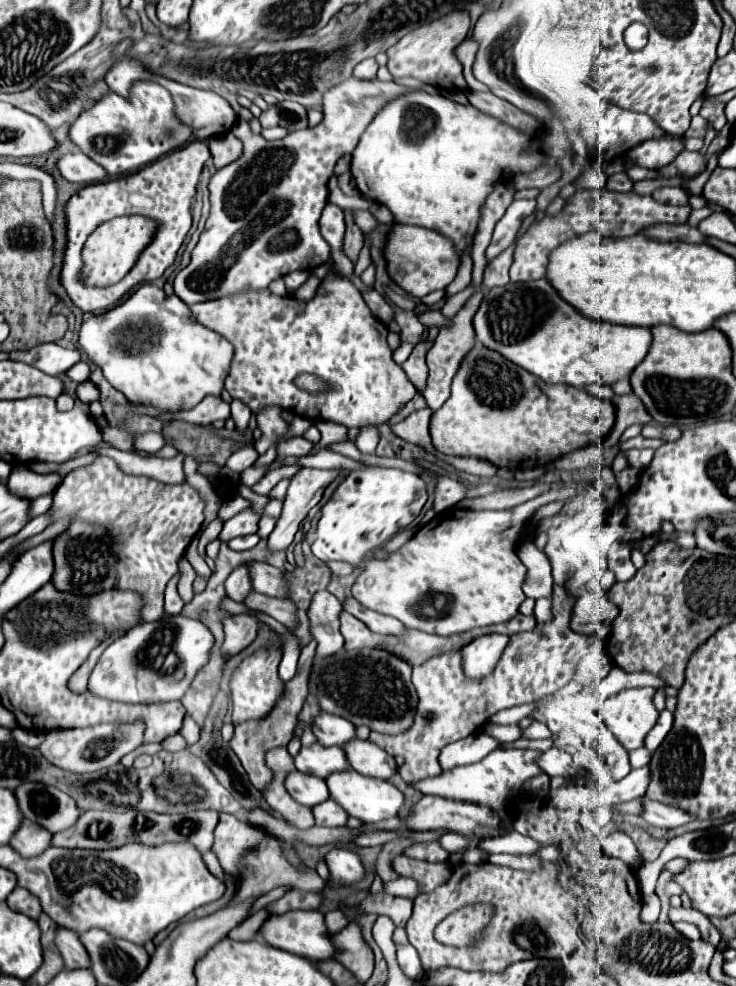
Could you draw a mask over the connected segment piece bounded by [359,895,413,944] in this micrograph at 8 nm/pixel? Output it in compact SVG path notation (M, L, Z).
M369 895L359 909L387 909L387 915L395 921L396 930L393 934L393 941L401 944L409 943L405 933L405 923L412 915L413 901L403 899L403 897L393 897L393 895Z

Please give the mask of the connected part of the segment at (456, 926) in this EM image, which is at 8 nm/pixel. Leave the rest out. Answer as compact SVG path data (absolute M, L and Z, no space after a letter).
M489 905L463 907L437 925L435 939L445 945L469 945L485 921L489 921L489 915L493 915Z

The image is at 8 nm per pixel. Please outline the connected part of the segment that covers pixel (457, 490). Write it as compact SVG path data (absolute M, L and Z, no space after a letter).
M439 475L439 483L435 487L435 505L433 509L437 513L445 511L445 509L451 509L455 507L465 495L467 495L467 485L455 481L447 476Z

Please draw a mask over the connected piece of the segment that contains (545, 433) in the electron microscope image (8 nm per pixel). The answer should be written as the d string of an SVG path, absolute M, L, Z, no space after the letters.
M475 341L473 349L463 357L459 371L451 383L451 397L445 405L433 413L431 417L431 441L433 447L445 455L459 457L479 457L491 461L497 467L509 469L533 469L545 467L559 459L565 453L587 447L591 443L599 443L609 435L615 423L615 409L611 401L603 401L591 395L585 389L567 387L567 385L545 385L533 373L513 365L509 359L501 357L501 353L493 349L485 349L479 341Z

